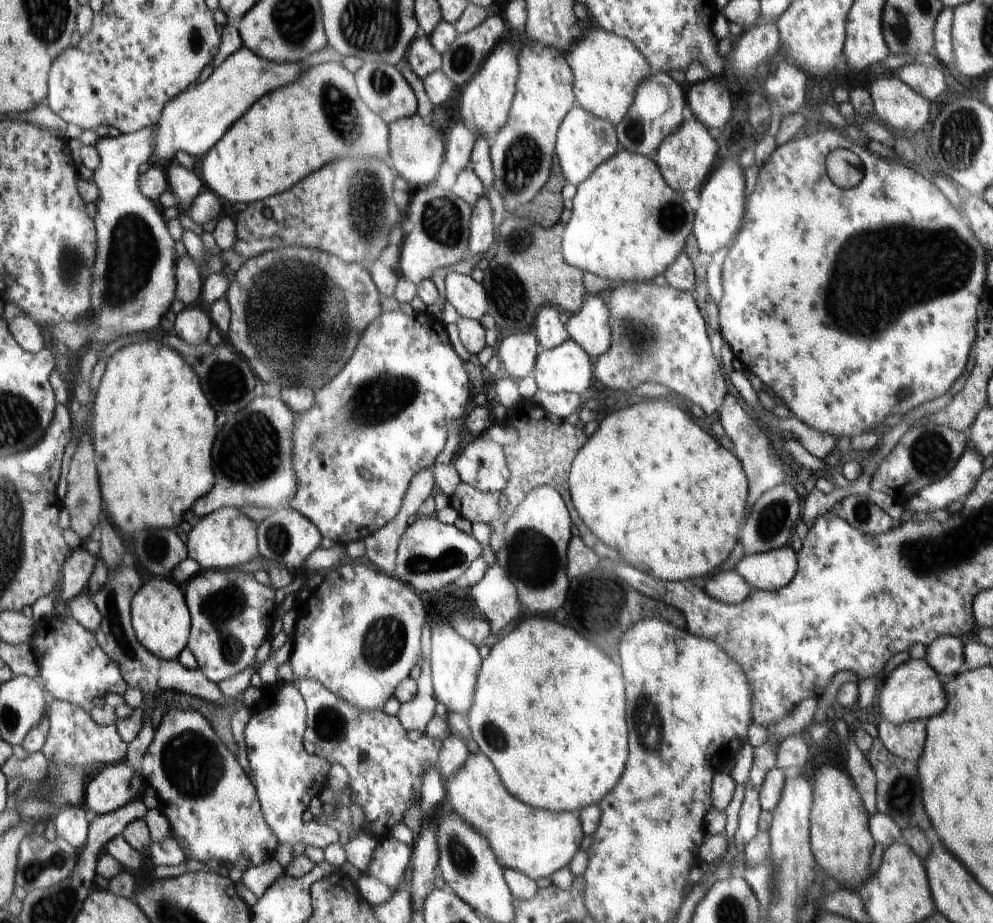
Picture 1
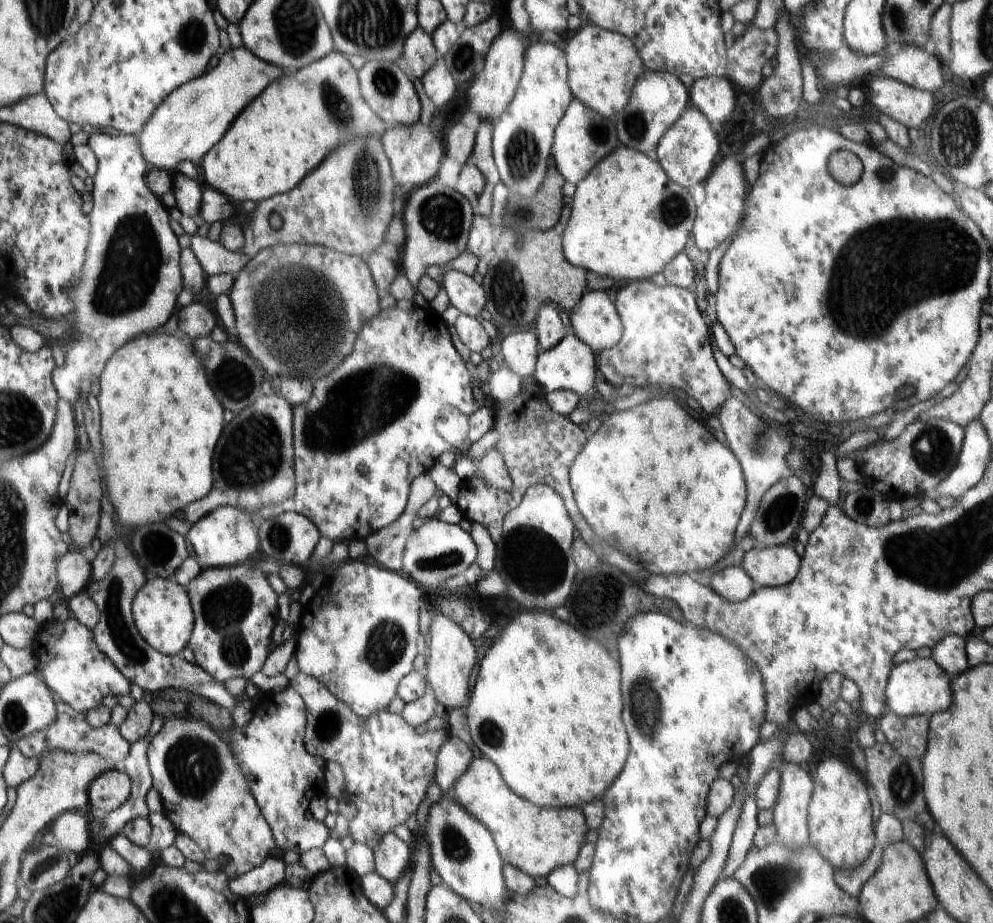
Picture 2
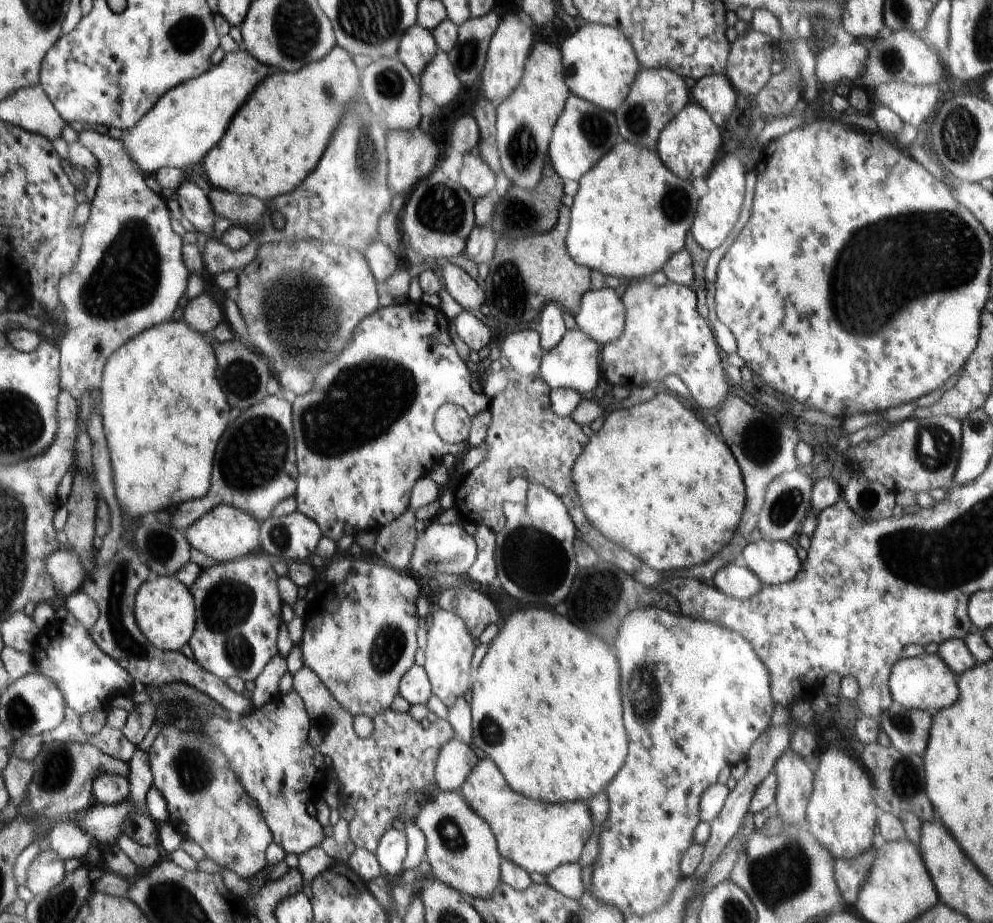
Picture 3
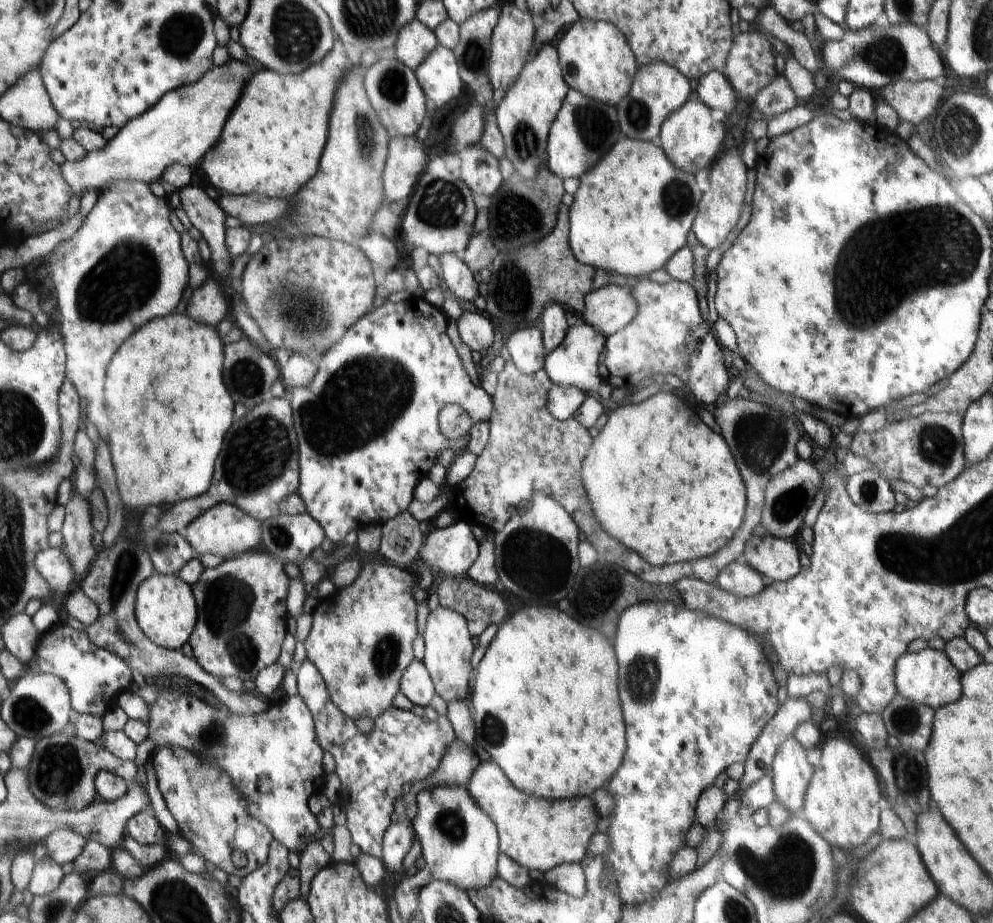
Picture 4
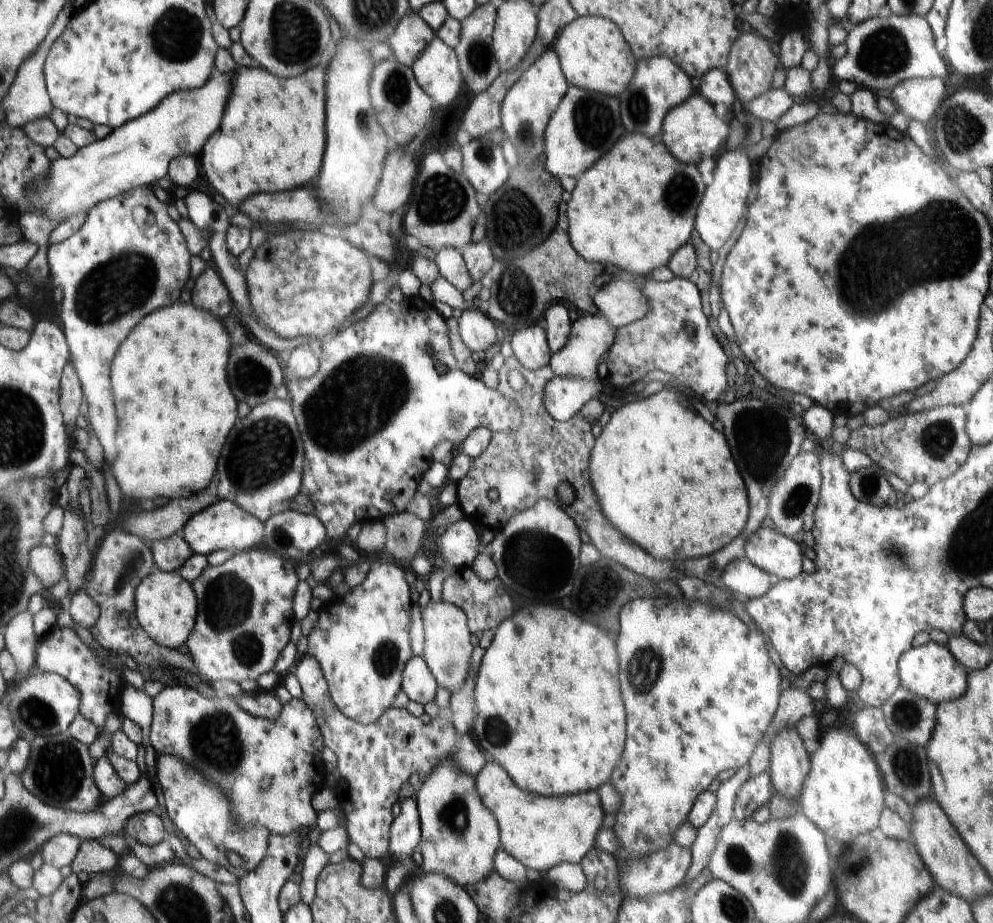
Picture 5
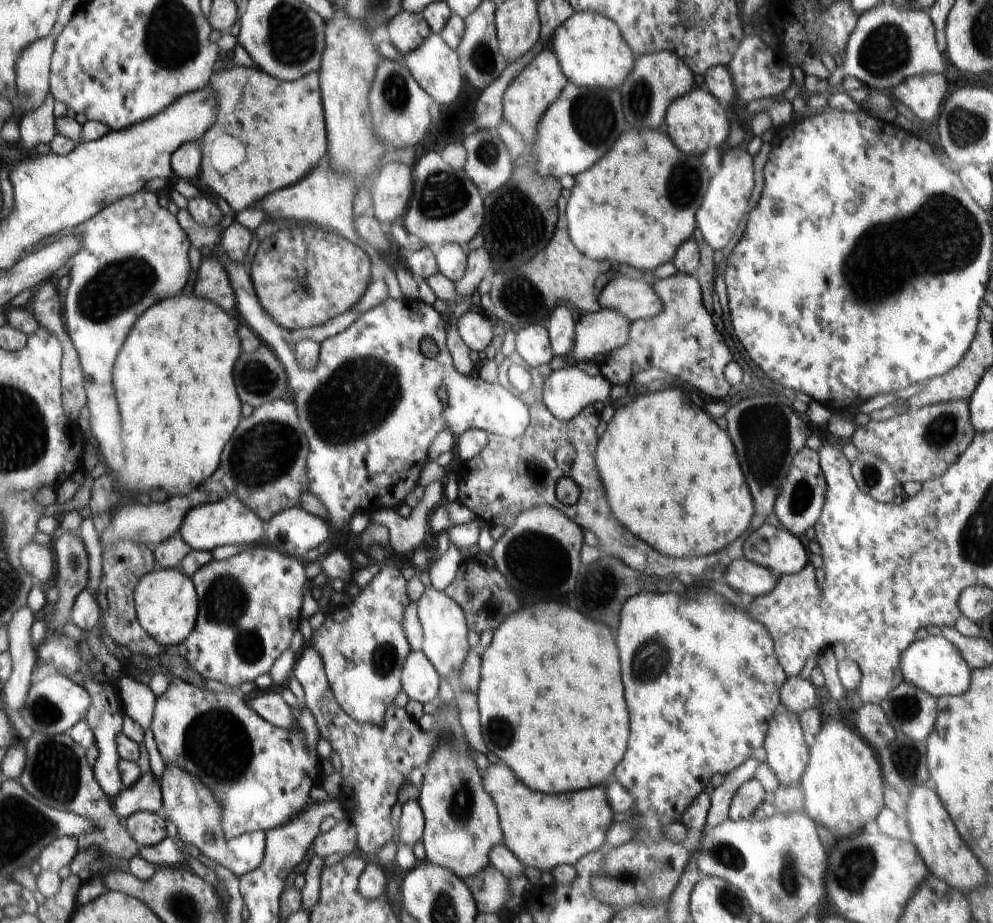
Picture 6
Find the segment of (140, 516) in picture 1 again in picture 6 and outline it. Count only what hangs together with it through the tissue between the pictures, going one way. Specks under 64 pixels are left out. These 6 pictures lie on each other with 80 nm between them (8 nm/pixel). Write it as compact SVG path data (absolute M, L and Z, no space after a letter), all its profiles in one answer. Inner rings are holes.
M180 296L180 298L170 298L170 300L164 300L164 302L158 302L158 304L154 304L152 308L148 308L146 312L143 312L138 317L135 324L136 326L134 326L134 330L130 332L128 340L122 345L122 350L120 350L120 354L118 354L118 358L116 358L116 364L114 364L113 370L113 384L114 386L118 384L118 396L116 397L118 404L122 404L122 420L126 420L126 472L116 474L113 471L110 472L110 476L114 478L115 483L120 486L121 490L124 488L124 490L130 490L130 492L149 494L150 490L154 488L162 488L169 496L183 497L184 495L190 494L192 491L196 491L198 486L204 484L206 480L216 472L218 464L220 464L222 448L224 448L224 444L230 440L230 436L234 434L234 430L236 430L236 426L238 426L238 420L240 420L240 408L242 408L242 404L240 404L240 400L238 400L238 396L236 396L236 388L234 388L234 380L232 380L232 366L234 366L234 362L236 362L238 354L240 354L240 340L238 340L238 336L236 336L236 324L234 324L234 322L230 320L230 316L228 316L224 310L220 310L216 304L212 304L212 302L208 302L208 300L202 300L202 298L196 298L196 296Z

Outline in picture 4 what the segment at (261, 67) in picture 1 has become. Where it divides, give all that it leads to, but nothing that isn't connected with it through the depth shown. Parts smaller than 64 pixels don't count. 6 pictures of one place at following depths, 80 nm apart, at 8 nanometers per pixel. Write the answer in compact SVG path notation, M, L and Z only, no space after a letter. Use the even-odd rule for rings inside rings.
M230 58L227 63L213 68L196 83L168 92L144 115L129 120L104 150L87 152L78 162L65 161L62 176L71 188L73 197L79 194L82 197L87 190L96 190L98 194L118 179L142 181L146 184L154 182L159 180L165 168L171 164L194 167L218 142L222 128L232 108L236 106L245 84L259 68L250 60Z

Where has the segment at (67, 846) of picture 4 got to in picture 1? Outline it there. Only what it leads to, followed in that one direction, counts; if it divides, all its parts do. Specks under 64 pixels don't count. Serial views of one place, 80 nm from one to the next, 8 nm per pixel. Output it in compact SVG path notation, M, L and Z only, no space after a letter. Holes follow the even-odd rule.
M64 806L53 817L57 836L66 840L79 853L86 846L89 822L82 806Z

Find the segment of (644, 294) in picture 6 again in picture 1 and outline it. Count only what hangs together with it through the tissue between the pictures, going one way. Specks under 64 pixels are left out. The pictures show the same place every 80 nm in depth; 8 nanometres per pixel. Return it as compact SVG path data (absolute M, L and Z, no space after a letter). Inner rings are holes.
M586 296L577 313L565 324L570 339L585 349L589 357L605 355L613 342L609 307L605 296Z

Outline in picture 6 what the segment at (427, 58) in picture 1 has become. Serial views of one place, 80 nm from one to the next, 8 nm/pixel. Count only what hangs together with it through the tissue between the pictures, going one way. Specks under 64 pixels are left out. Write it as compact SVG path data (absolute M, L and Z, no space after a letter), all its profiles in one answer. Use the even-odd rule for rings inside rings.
M404 10L394 16L387 28L388 40L396 47L400 58L417 49L432 34L422 13Z

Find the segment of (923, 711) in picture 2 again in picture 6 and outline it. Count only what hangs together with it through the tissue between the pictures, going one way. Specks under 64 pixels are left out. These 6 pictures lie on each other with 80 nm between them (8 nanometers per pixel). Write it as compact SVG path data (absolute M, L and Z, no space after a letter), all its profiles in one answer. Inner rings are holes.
M928 635L926 639L914 643L901 656L901 672L904 682L913 684L935 699L944 695L961 695L970 688L971 668L962 658L957 648L943 635Z

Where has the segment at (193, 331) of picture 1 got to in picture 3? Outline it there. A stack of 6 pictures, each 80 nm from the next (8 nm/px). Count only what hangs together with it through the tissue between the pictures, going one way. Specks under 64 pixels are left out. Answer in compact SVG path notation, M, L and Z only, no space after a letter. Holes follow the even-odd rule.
M205 289L200 296L183 303L184 319L196 332L208 332L225 321L223 306Z

